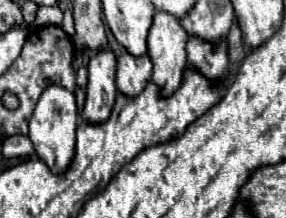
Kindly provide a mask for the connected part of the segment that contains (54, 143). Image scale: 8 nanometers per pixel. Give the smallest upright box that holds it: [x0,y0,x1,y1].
[30,86,78,174]

